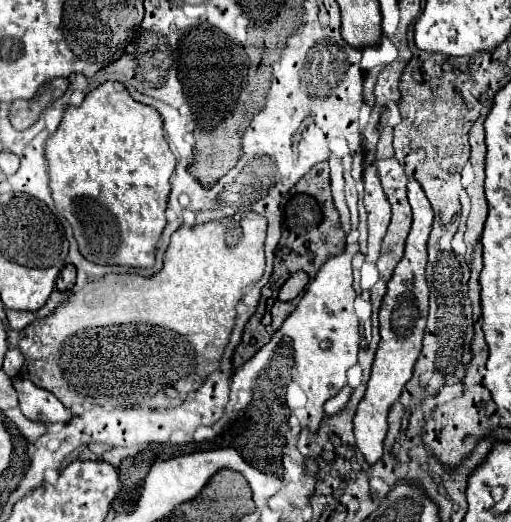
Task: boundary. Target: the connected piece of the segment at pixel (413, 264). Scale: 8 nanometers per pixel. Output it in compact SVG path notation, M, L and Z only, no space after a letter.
M407 182L407 196L413 208L413 224L407 236L405 256L395 268L391 282L387 284L387 294L383 298L383 306L379 312L381 324L381 342L375 352L375 362L371 370L371 378L367 384L367 392L357 406L355 414L355 438L357 446L363 452L367 464L375 464L383 456L383 440L387 434L387 414L393 402L401 396L405 384L413 376L413 366L421 352L421 340L427 324L427 308L429 308L429 286L425 282L425 264L427 264L427 238L433 222L433 208L423 192L423 188L415 182Z

